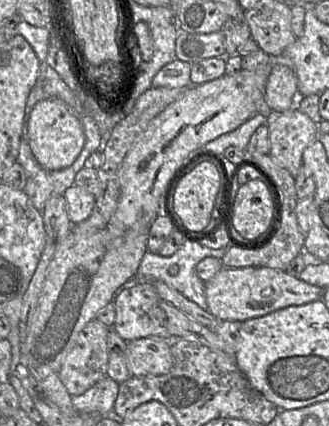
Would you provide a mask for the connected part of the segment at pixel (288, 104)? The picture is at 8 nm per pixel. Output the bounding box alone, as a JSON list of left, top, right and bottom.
[264,65,298,112]

